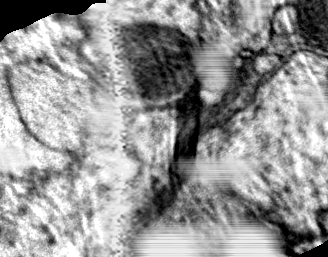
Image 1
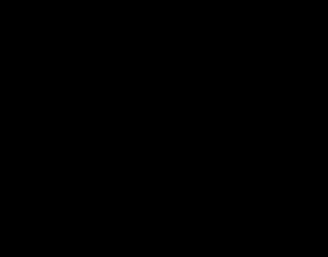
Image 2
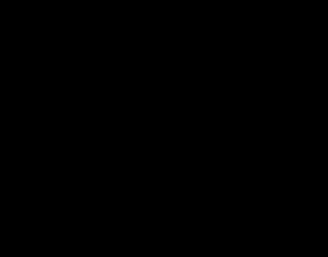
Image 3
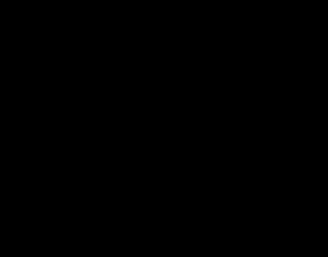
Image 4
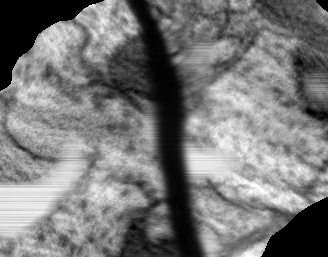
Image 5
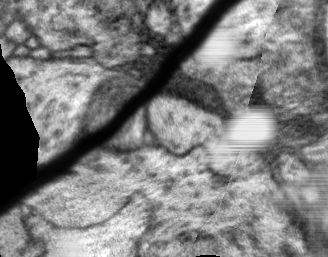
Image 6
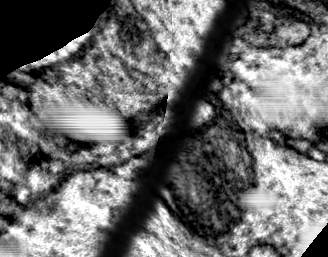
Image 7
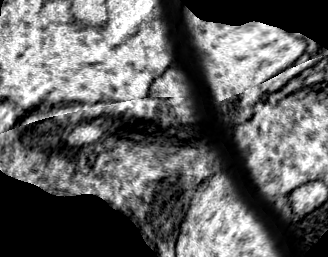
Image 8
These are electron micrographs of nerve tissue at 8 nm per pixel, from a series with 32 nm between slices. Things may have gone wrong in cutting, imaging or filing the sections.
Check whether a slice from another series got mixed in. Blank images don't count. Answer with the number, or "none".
none

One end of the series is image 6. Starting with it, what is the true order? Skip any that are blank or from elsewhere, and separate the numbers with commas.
6, 5, 1, 7, 8

